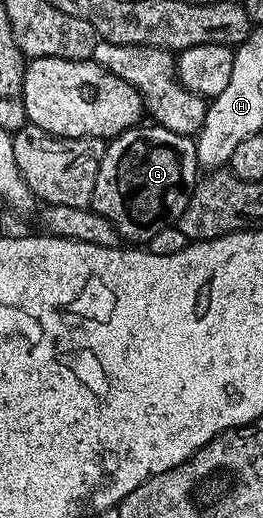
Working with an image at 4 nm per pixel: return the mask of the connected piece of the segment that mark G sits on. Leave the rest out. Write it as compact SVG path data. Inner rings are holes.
M155 124L144 125L131 126L105 145L91 205L91 209L115 224L121 239L128 241L129 238L132 244L147 244L150 236L162 232L162 228L177 225L182 212L186 212L186 204L190 204L190 196L198 181L195 141L180 130L168 130Z

